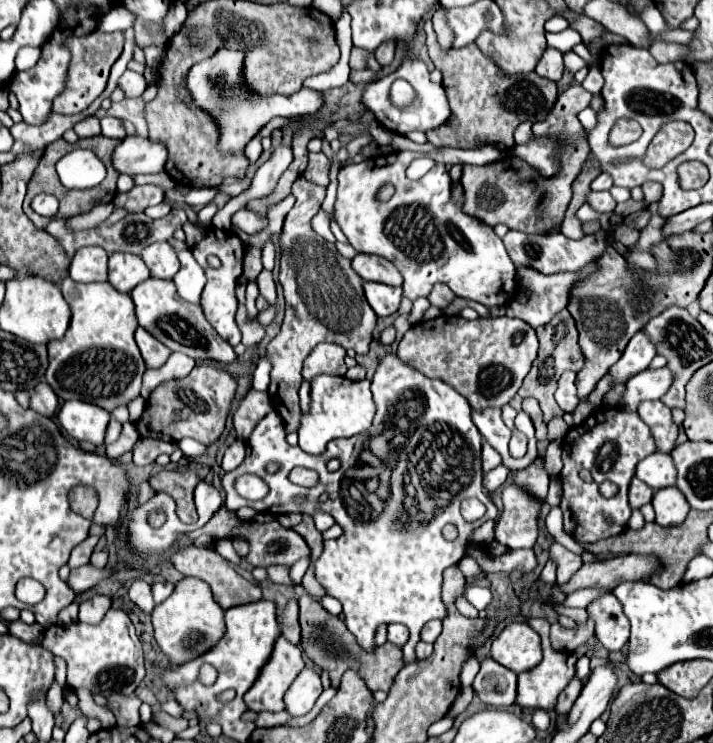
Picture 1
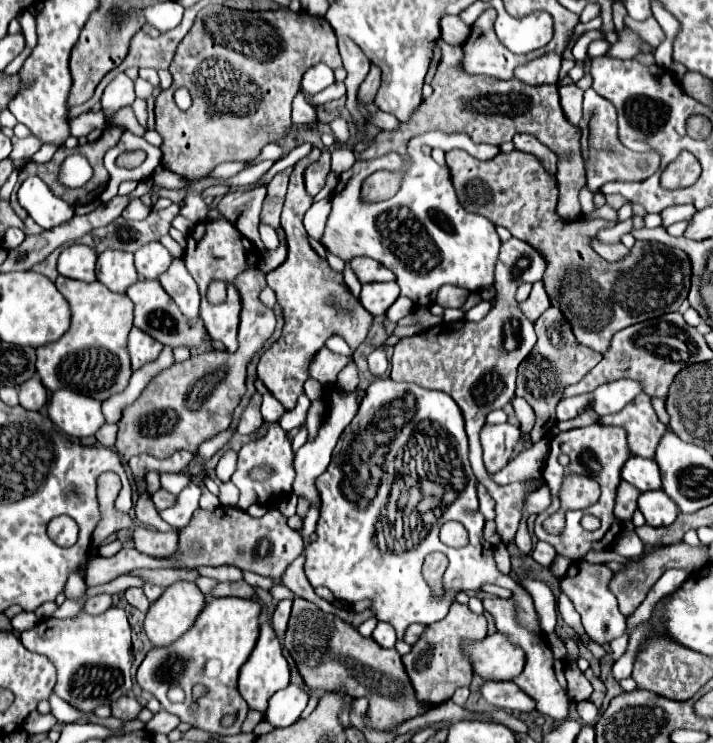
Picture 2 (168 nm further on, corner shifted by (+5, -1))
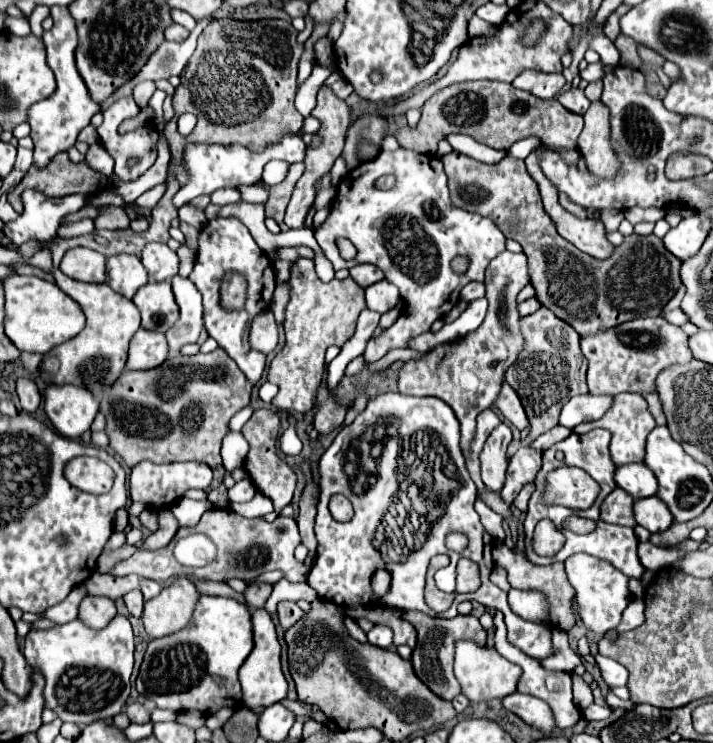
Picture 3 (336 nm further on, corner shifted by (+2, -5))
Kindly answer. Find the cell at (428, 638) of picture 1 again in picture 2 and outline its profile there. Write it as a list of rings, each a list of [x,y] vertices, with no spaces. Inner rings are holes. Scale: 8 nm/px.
[[[412,624],[412,626],[406,630],[406,634],[404,634],[404,642],[408,642],[408,644],[418,642],[418,638],[422,636],[424,630],[426,630],[426,624]]]

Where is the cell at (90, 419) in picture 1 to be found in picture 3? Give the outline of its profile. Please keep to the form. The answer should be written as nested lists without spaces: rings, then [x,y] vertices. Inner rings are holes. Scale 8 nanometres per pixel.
[[[45,386],[45,414],[55,430],[67,438],[79,438],[89,430],[99,400],[83,386]]]

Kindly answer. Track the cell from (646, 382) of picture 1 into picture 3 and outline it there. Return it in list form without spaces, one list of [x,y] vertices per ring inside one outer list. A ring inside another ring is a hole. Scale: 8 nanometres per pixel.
[[[593,394],[575,396],[563,406],[559,424],[565,428],[575,428],[581,422],[597,420],[607,412],[611,404],[613,404],[611,396],[593,396]]]

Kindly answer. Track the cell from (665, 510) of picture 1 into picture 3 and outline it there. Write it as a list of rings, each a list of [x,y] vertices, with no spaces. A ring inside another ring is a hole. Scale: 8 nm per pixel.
[[[657,496],[635,500],[633,514],[637,524],[647,528],[649,532],[663,532],[673,524],[673,516],[669,516],[669,508]]]

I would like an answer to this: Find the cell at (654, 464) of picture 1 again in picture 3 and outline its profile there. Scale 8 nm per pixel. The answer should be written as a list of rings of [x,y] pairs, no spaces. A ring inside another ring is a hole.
[[[625,464],[617,468],[615,482],[635,500],[653,496],[657,492],[657,480],[653,474],[649,474],[649,470],[645,470],[645,464]]]

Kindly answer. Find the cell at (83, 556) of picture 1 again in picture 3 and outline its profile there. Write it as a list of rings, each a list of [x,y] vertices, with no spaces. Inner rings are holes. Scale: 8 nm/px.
[[[115,616],[103,630],[91,630],[79,620],[29,632],[23,654],[27,664],[45,678],[43,700],[61,722],[91,724],[113,718],[129,698],[129,678],[133,670],[133,630],[125,616]]]

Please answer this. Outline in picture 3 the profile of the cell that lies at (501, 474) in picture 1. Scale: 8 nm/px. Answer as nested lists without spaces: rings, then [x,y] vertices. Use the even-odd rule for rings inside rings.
[[[519,448],[517,454],[509,460],[507,480],[501,490],[501,498],[505,498],[505,502],[511,504],[515,494],[519,494],[519,490],[525,484],[535,480],[539,470],[541,470],[541,452],[533,448]]]

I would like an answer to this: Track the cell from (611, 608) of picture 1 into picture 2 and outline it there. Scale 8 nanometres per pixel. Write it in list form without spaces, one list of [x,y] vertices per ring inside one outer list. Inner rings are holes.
[[[578,562],[572,564],[568,574],[560,580],[560,588],[568,594],[572,600],[576,612],[582,616],[582,626],[590,640],[598,644],[610,644],[610,640],[618,638],[626,630],[626,616],[620,614],[616,596],[608,590],[608,582],[612,578],[612,570],[606,568],[604,564],[588,564],[588,562]]]

